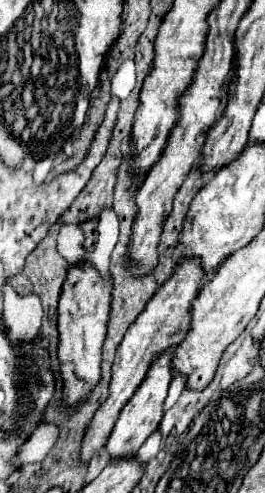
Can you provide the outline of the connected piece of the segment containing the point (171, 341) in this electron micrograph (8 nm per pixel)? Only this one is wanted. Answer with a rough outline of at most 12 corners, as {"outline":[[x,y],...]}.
{"outline":[[199,262],[151,298],[113,362],[107,402],[81,448],[89,462],[157,354],[177,346],[205,276]]}

